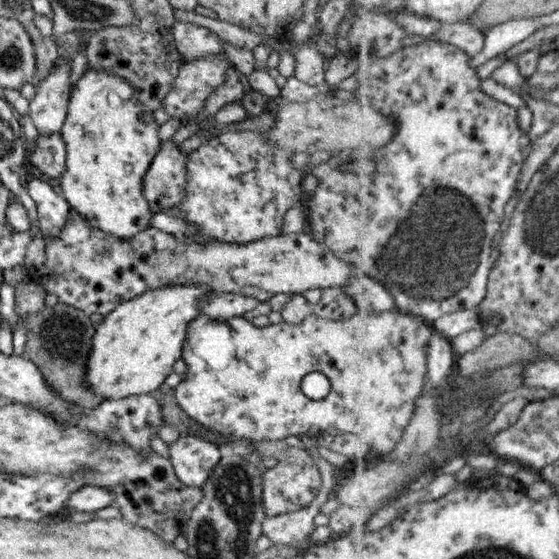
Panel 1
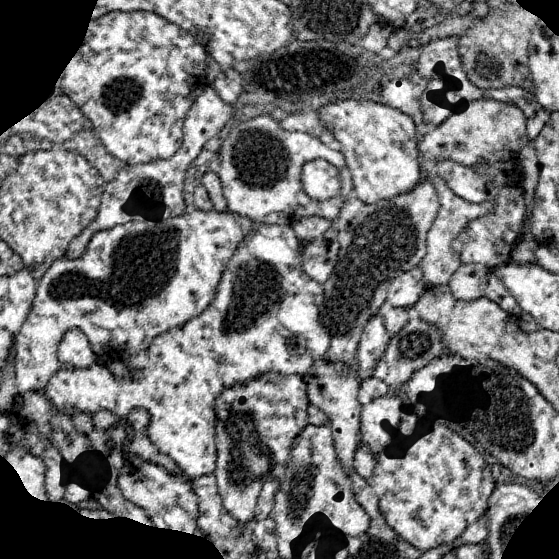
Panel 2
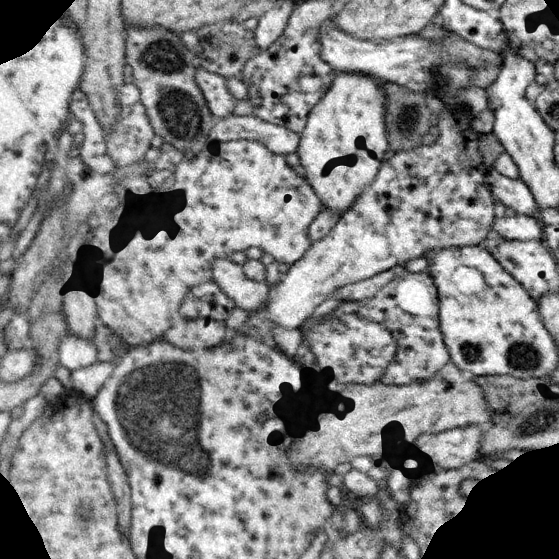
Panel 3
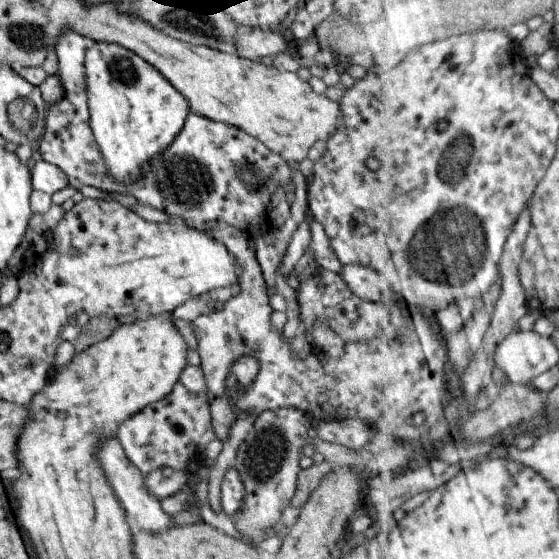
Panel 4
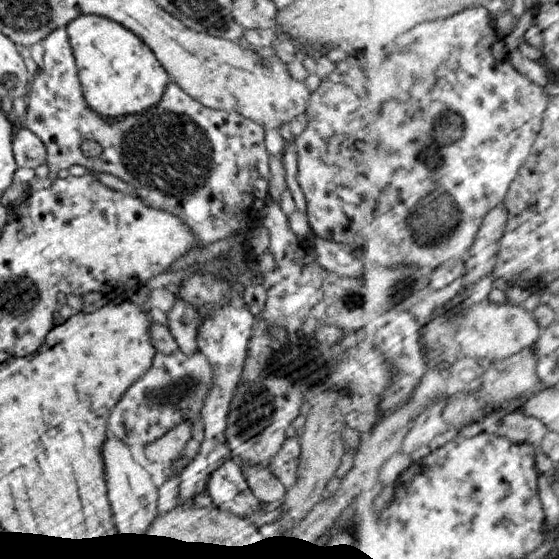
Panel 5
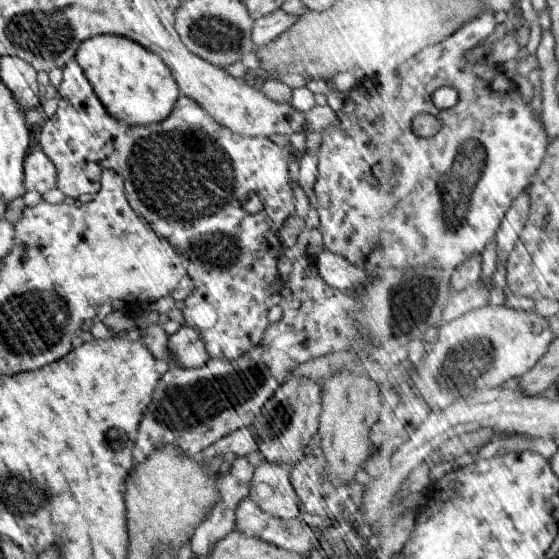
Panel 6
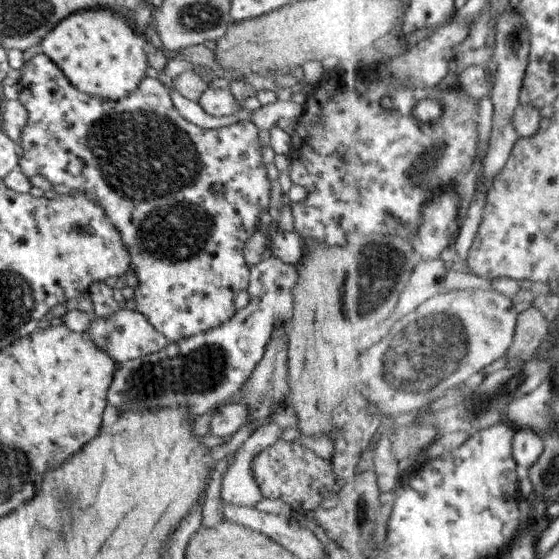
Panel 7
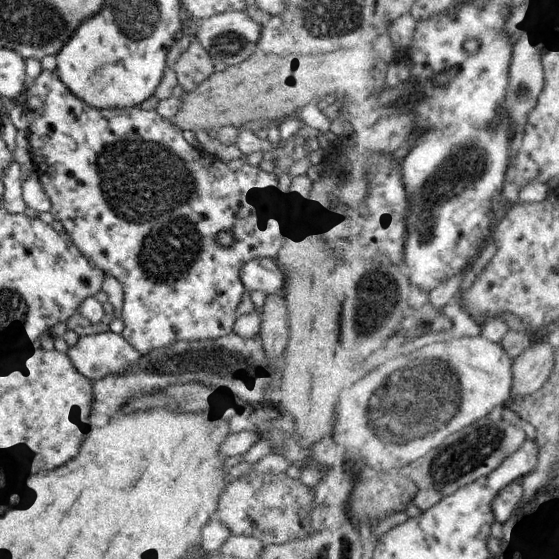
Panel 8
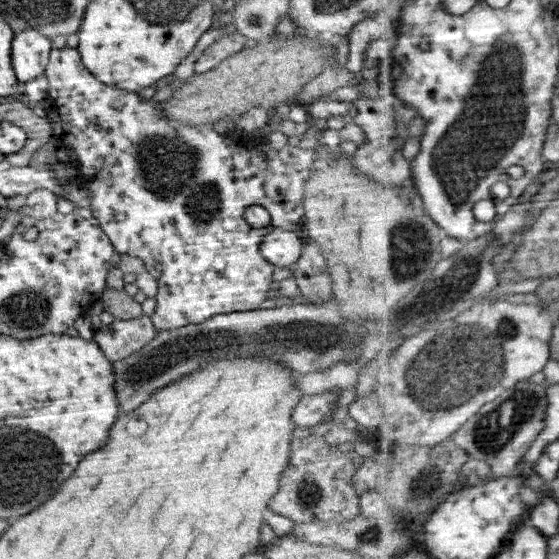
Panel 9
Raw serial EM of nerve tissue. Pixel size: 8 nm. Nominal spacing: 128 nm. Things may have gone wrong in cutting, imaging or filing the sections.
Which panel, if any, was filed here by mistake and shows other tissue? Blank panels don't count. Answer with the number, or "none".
2

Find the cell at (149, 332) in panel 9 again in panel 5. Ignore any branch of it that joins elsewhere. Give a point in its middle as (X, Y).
(184, 321)

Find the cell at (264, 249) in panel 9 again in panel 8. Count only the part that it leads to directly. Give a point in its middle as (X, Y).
(265, 275)

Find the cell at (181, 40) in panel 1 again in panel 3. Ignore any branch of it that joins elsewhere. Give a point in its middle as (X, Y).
(452, 449)

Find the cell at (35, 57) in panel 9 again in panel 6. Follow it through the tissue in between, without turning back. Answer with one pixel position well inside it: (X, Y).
(21, 78)

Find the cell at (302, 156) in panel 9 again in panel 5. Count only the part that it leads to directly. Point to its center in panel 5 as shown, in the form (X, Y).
(210, 167)

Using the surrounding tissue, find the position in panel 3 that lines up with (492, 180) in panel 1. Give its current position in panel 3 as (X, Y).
(152, 505)

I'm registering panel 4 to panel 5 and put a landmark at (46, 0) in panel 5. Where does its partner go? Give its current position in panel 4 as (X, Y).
(59, 26)

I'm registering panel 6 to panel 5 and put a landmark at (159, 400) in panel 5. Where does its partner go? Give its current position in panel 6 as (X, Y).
(178, 424)

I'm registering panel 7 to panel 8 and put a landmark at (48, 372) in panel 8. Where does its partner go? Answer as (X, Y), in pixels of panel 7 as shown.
(55, 349)

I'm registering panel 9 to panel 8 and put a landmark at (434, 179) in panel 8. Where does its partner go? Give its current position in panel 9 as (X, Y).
(462, 144)

